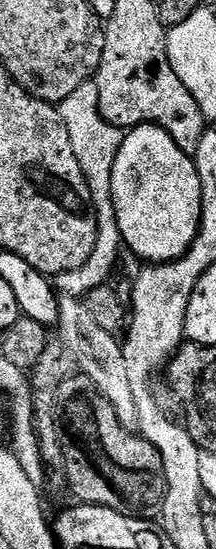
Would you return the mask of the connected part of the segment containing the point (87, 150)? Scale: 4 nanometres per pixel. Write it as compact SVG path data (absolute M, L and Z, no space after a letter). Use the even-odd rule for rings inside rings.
M92 81L74 89L74 93L70 93L70 97L66 97L66 101L59 104L58 110L60 119L66 125L66 133L70 137L74 157L78 159L78 165L82 167L88 187L92 190L93 200L107 200L112 194L112 170L125 132L121 128L110 125L100 115L98 93L95 82Z

